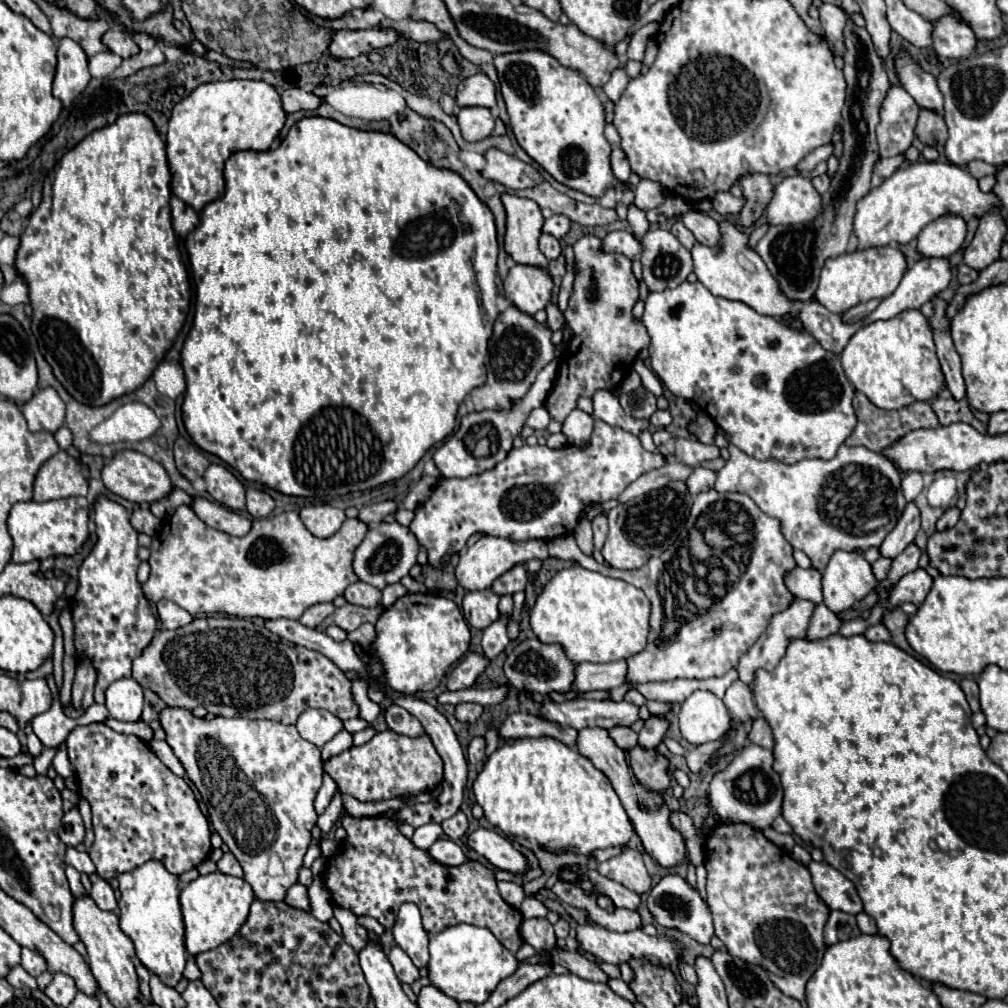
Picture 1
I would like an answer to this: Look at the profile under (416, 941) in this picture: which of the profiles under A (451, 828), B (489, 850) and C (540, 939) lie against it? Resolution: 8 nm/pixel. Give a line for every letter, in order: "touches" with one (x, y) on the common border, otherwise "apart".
A: apart
B: apart
C: apart

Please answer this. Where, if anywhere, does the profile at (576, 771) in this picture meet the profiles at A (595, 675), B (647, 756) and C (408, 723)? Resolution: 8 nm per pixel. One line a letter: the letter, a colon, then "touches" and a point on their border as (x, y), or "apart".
A: apart
B: apart
C: apart

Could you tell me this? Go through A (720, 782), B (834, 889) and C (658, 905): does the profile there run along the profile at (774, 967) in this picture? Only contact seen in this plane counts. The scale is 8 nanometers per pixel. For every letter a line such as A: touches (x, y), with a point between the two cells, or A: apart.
A: touches (744, 823)
B: touches (815, 889)
C: touches (711, 916)

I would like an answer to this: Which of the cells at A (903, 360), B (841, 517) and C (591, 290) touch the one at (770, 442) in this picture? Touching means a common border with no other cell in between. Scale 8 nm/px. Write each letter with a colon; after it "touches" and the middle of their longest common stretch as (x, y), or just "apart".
A: touches (846, 374)
B: touches (780, 460)
C: touches (647, 332)

